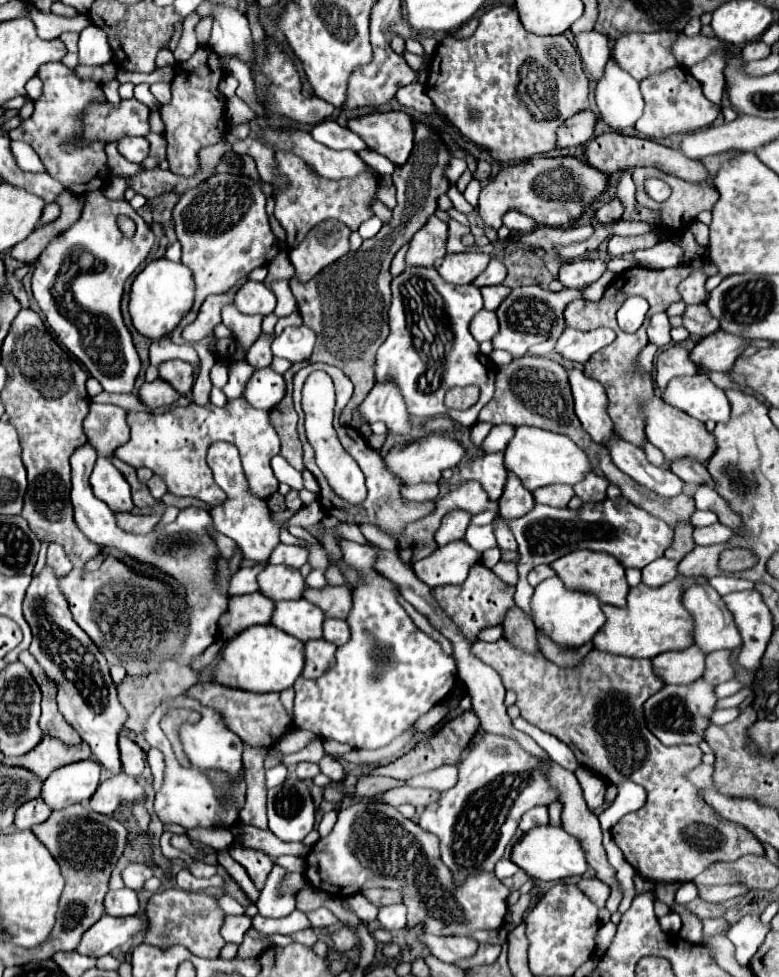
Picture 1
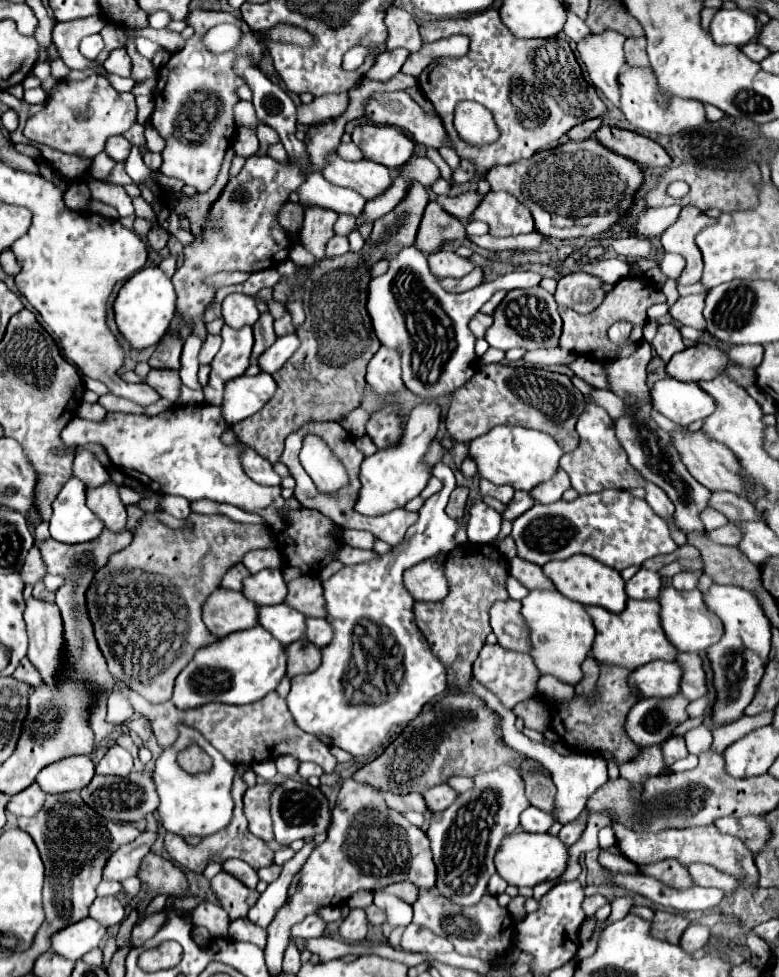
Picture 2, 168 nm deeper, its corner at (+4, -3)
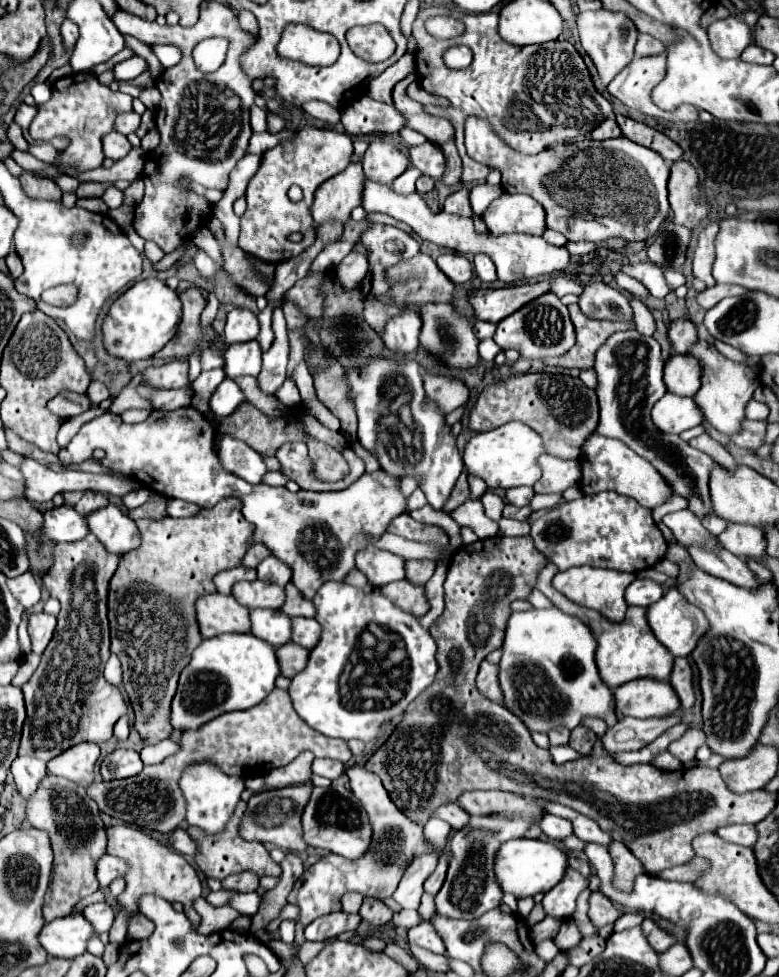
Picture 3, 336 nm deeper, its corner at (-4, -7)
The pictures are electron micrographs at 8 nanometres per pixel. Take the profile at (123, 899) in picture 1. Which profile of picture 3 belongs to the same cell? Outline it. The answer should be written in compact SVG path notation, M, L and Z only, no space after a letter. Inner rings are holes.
M107 902L89 904L87 908L83 908L83 916L85 916L85 920L89 920L89 924L93 924L97 934L103 934L103 932L109 932L109 928L115 920L115 910Z

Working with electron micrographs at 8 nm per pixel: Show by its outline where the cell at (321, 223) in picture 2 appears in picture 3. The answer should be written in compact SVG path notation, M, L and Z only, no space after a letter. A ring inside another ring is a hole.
M351 162L343 172L323 182L315 192L313 218L315 222L339 220L347 222L355 206L361 206L361 188L365 186L365 174L361 162Z

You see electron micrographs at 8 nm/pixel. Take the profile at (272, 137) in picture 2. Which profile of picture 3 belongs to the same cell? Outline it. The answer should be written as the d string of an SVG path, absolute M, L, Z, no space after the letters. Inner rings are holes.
M267 112L267 130L271 132L271 134L277 134L277 132L281 132L285 128L285 120L281 120L281 116L277 116L277 114L273 114L273 112Z

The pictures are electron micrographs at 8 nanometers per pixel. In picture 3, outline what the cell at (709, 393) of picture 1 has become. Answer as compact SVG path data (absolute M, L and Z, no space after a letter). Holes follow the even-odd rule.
M665 394L651 410L651 420L661 432L681 434L687 428L701 424L703 414L693 398L681 398L675 394Z

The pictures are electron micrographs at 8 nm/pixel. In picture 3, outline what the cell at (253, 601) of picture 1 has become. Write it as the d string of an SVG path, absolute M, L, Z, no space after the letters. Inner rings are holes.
M219 592L201 596L195 604L195 616L203 638L213 638L223 632L249 632L249 608L241 606L233 596Z

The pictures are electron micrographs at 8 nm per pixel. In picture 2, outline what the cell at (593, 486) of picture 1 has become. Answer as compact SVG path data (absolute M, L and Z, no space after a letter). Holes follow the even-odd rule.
M587 398L587 406L583 416L577 422L577 432L579 432L579 450L573 450L561 458L561 468L569 474L571 486L579 494L593 494L593 492L603 492L609 488L637 488L643 484L641 474L631 468L627 462L625 450L621 448L621 442L617 440L613 432L613 420L609 418L607 410L601 408L595 400Z

